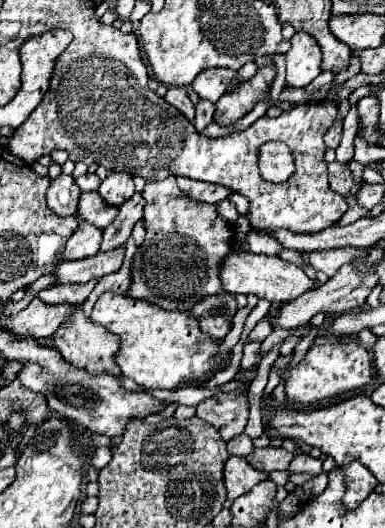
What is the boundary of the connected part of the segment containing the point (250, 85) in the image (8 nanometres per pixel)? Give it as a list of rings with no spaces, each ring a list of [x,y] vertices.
[[[274,65],[260,67],[252,79],[244,81],[240,87],[236,87],[220,97],[220,101],[216,103],[214,121],[218,125],[230,125],[242,118],[244,113],[252,111],[254,105],[264,99],[264,91],[274,81],[274,77],[276,77]]]

